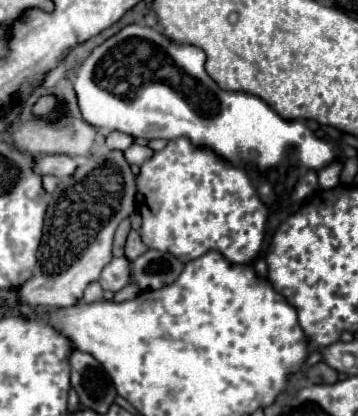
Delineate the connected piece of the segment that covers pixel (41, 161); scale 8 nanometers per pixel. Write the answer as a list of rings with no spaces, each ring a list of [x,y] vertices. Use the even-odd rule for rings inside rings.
[[[42,156],[36,160],[36,172],[54,174],[54,176],[72,176],[78,164],[70,156]]]

